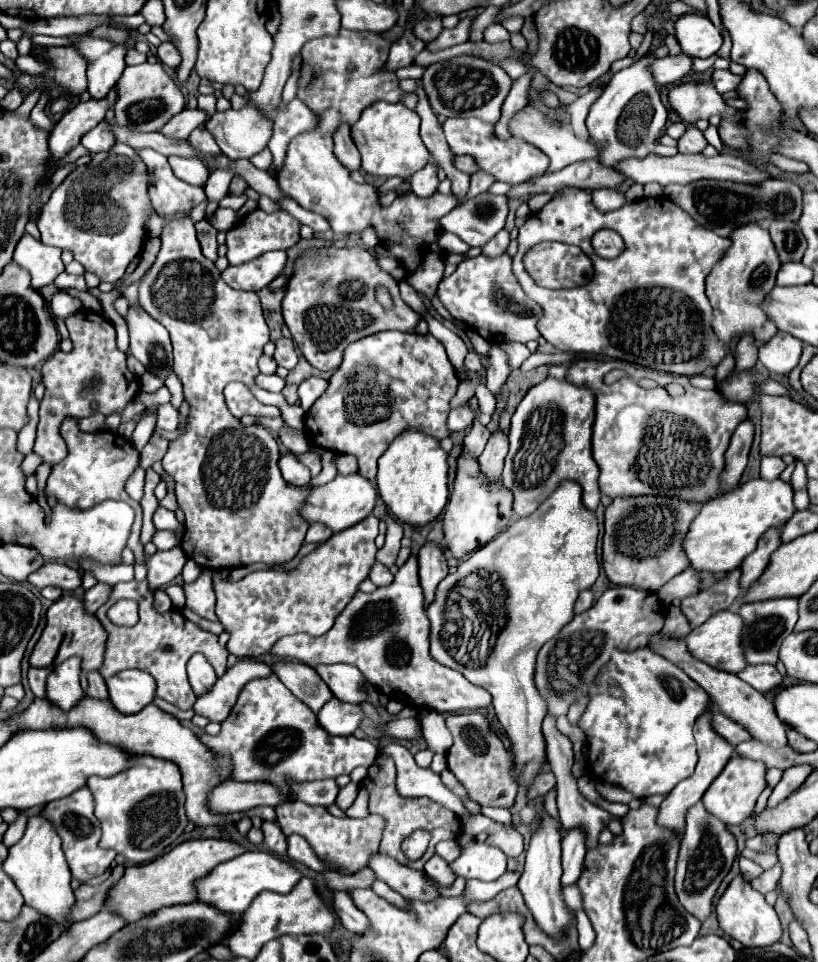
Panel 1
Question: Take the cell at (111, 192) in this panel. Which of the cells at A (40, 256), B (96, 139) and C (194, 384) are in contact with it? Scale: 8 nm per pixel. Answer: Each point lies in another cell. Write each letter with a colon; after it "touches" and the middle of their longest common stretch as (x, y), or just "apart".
A: touches (50, 245)
B: touches (105, 151)
C: touches (149, 181)

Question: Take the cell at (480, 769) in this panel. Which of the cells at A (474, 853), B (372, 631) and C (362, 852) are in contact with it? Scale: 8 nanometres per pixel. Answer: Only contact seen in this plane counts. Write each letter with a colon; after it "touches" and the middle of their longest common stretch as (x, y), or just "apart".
A: apart
B: touches (464, 710)
C: apart

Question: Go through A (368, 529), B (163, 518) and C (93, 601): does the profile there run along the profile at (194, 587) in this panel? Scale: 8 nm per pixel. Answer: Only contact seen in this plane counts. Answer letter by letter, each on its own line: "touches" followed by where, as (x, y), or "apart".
A: touches (215, 596)
B: apart
C: apart

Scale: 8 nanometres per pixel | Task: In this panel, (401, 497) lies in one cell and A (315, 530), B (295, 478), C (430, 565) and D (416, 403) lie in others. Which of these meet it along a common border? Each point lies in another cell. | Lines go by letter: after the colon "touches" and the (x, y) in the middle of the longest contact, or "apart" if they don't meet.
A: apart
B: apart
C: apart
D: touches (397, 435)

